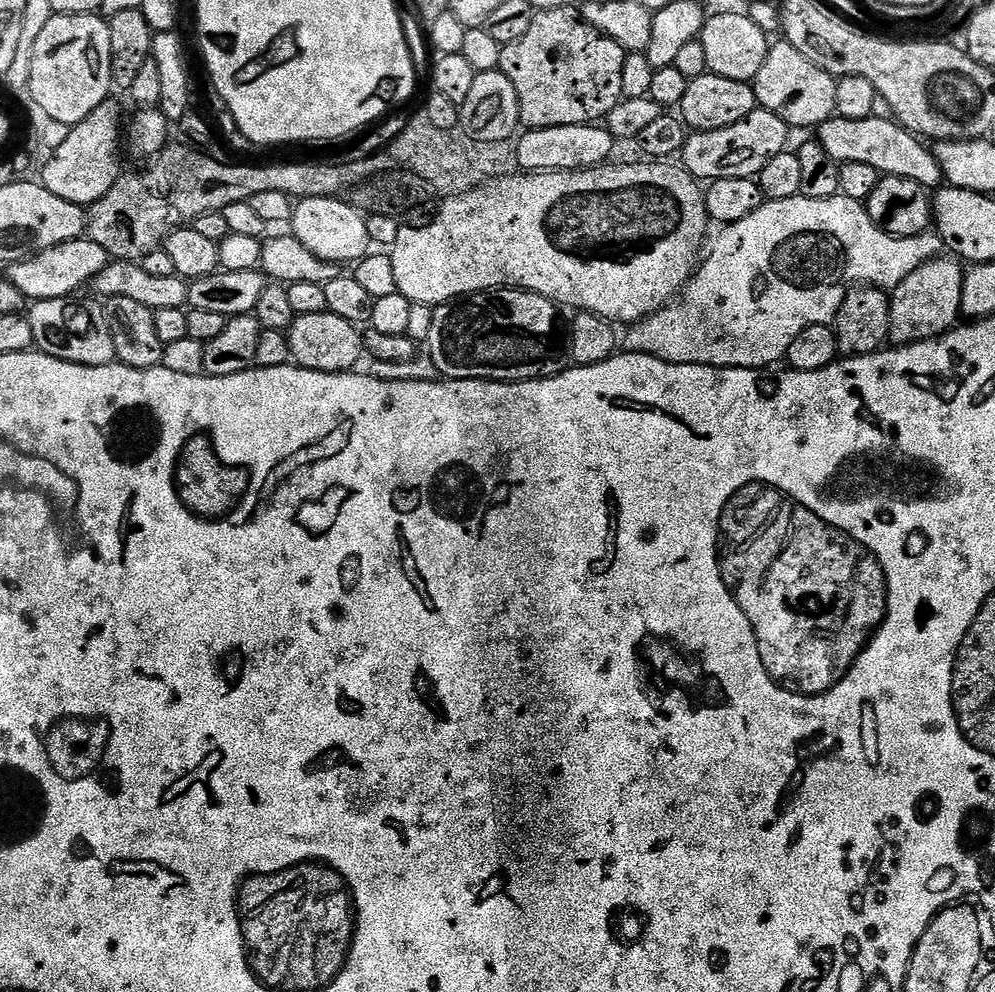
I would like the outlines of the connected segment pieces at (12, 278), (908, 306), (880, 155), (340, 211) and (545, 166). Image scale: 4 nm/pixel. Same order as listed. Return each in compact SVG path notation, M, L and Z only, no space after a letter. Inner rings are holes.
M81 238L62 242L62 246L50 246L50 250L42 250L30 258L20 260L16 264L9 264L6 275L10 282L22 290L25 301L49 300L50 298L75 297L80 287L91 285L93 280L106 270L110 257L98 242Z
M944 259L927 260L922 266L918 266L918 270L907 276L897 288L891 289L888 301L890 306L888 340L893 345L917 344L940 336L943 332L951 332L957 327L961 319L960 307L965 269L955 259Z
M880 114L870 118L851 120L833 115L832 119L822 122L818 129L820 149L840 164L863 162L865 166L874 166L885 176L901 176L918 182L923 188L935 190L941 187L944 172L936 162L935 153L911 132L900 127L895 119L883 120ZM928 147L928 149L926 148Z
M335 196L299 201L292 214L290 232L298 238L298 242L302 242L302 246L306 246L306 250L310 250L310 254L331 264L348 266L369 255L367 224L369 221L365 213L353 208L351 203L344 201L343 204L342 201L343 199Z
M591 124L534 128L515 141L519 167L529 172L574 172L582 168L599 168L611 161L614 141L607 127Z

